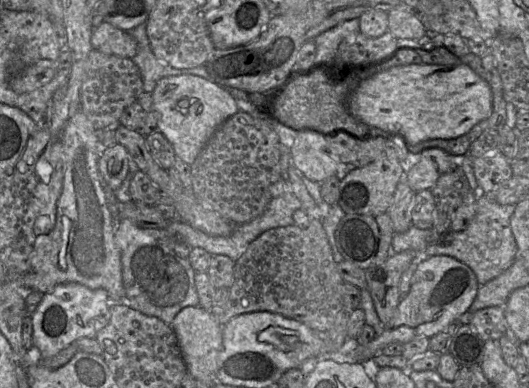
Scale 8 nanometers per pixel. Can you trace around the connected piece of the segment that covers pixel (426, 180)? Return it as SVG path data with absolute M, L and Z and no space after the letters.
M427 147L420 152L418 162L409 165L409 168L405 172L405 180L415 192L431 189L436 185L438 179L443 174L449 172L453 168L458 167L453 166L453 156L457 155L451 155L447 151L442 150L438 147Z

